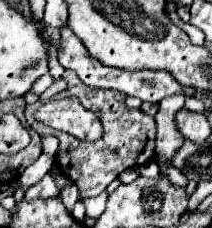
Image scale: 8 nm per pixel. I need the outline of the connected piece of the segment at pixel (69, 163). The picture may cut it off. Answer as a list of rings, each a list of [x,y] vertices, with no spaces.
[[[66,69],[63,79],[67,82],[67,89],[62,92],[62,97],[78,97],[80,103],[94,111],[102,119],[104,137],[88,143],[88,147],[82,147],[78,141],[78,147],[72,147],[70,143],[60,143],[56,153],[56,165],[58,169],[78,187],[80,199],[100,195],[124,169],[136,167],[140,163],[140,157],[154,155],[156,147],[156,121],[150,115],[144,115],[140,109],[128,109],[124,105],[126,95],[116,91],[90,91],[76,75],[74,71]]]

